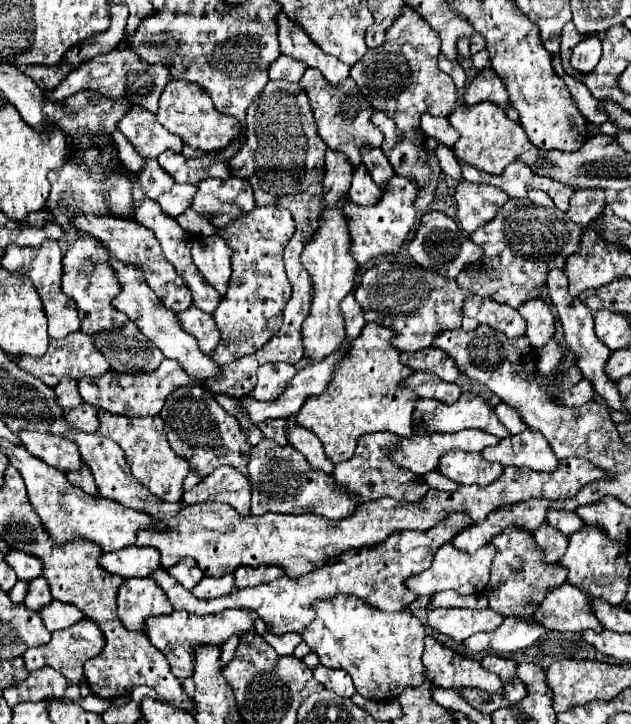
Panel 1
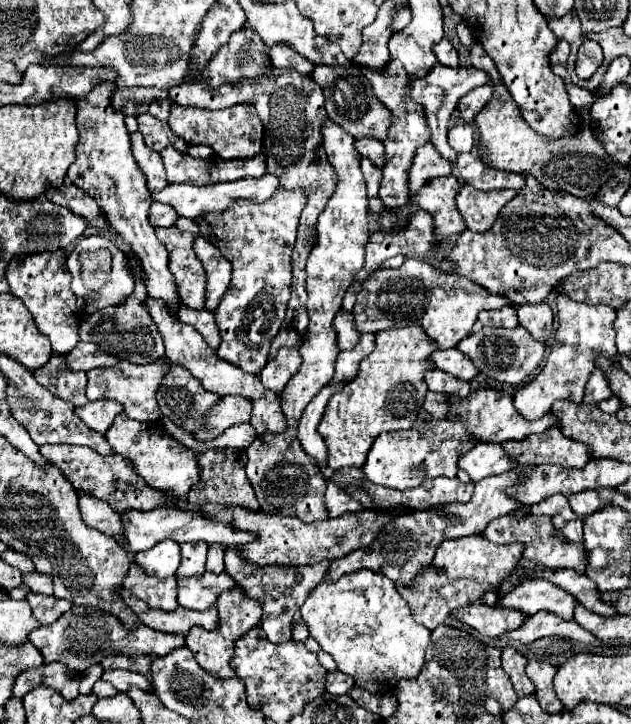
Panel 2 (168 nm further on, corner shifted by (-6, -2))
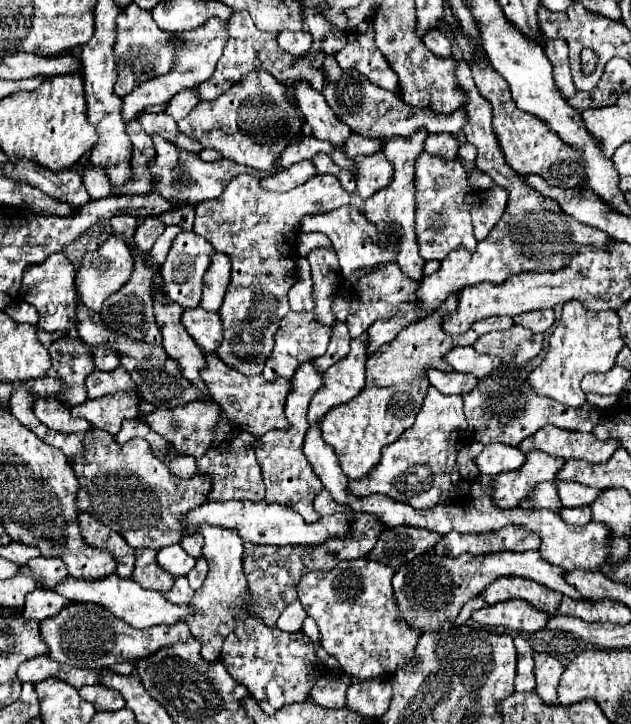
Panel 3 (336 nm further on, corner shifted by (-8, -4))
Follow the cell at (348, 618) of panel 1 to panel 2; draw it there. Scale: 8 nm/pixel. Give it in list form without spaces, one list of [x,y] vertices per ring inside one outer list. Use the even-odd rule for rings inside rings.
[[[362,569],[350,575],[344,575],[340,581],[318,583],[304,605],[300,607],[302,619],[308,625],[310,637],[314,637],[322,651],[326,651],[338,665],[338,671],[354,677],[354,683],[358,687],[364,687],[372,693],[394,693],[396,683],[400,679],[412,679],[416,677],[424,667],[424,655],[430,639],[430,631],[426,627],[420,627],[412,619],[412,613],[408,611],[408,605],[398,595],[396,585],[390,583],[388,577],[378,575],[374,571]]]

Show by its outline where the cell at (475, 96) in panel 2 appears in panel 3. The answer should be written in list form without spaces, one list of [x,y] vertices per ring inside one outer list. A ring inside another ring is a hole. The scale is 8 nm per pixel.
[[[332,55],[326,57],[326,61],[324,61],[324,79],[326,79],[326,83],[324,83],[322,95],[326,97],[328,105],[332,107],[332,111],[336,113],[336,117],[340,121],[344,121],[354,133],[358,133],[362,137],[372,137],[372,139],[390,139],[394,135],[410,137],[422,129],[426,129],[428,133],[456,135],[462,131],[462,127],[466,125],[466,119],[468,119],[464,109],[458,109],[450,115],[440,115],[440,113],[434,113],[432,109],[410,107],[396,93],[378,89],[374,83],[370,83],[358,71],[342,69]]]

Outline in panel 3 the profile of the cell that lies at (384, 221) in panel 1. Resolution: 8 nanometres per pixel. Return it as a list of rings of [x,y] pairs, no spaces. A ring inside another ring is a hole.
[[[432,133],[426,137],[426,143],[424,143],[424,149],[430,153],[430,155],[440,155],[444,159],[454,159],[458,155],[458,139],[448,135],[448,133]]]

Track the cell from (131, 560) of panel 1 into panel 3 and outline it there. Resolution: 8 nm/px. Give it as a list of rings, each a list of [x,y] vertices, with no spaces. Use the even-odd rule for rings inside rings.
[[[170,545],[170,547],[162,547],[158,551],[158,565],[172,573],[174,577],[180,577],[180,575],[186,575],[194,565],[196,565],[196,559],[190,557],[180,545]]]

